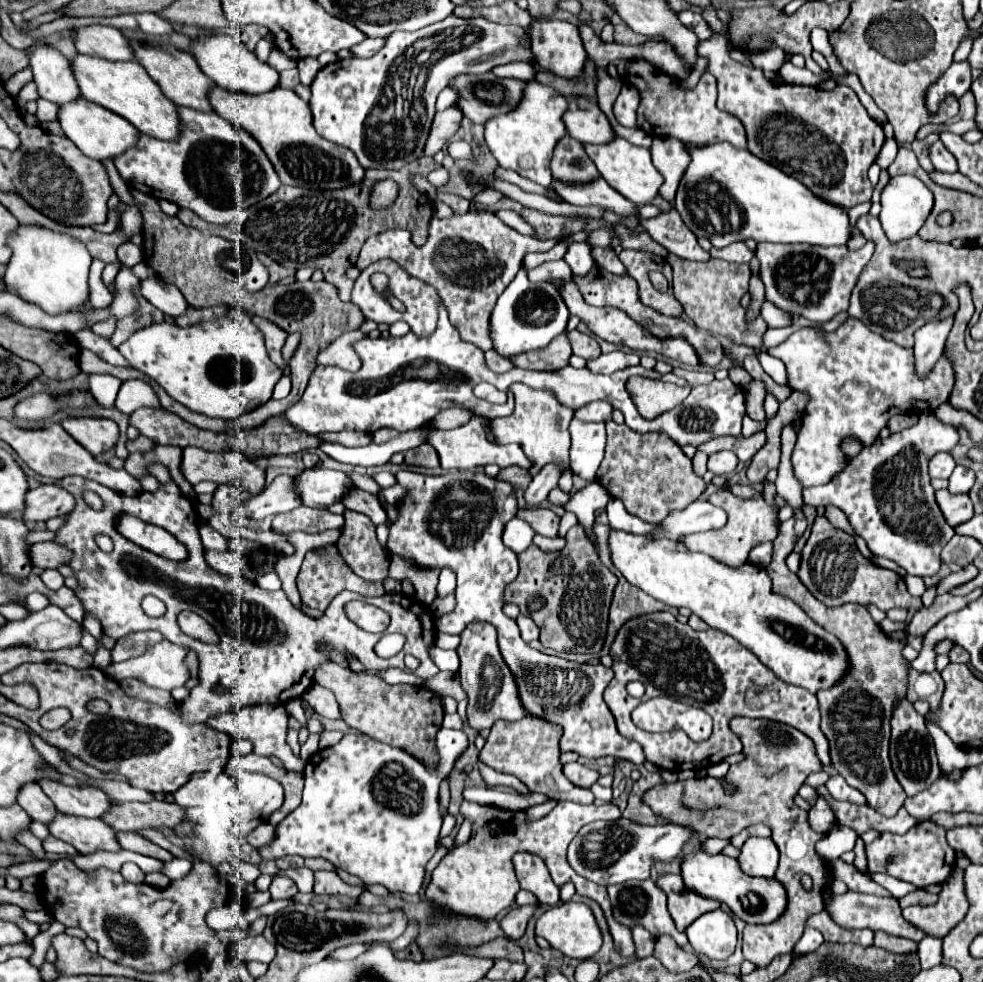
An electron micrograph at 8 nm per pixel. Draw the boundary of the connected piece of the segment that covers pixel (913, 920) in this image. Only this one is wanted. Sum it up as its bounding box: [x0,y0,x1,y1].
[903,868,967,938]

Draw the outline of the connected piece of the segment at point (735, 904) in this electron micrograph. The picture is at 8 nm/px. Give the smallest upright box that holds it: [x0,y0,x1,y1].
[681,850,787,924]

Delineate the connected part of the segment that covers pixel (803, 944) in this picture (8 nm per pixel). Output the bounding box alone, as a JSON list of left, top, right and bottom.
[793,928,823,954]

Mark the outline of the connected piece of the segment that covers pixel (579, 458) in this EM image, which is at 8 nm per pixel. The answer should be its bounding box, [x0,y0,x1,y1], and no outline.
[571,420,605,482]

